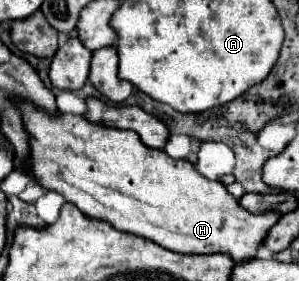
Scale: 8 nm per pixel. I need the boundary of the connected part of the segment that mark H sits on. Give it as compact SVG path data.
M16 100L22 110L26 130L30 132L30 170L28 174L46 190L58 192L66 202L76 204L84 214L106 220L114 228L130 234L144 236L156 244L182 252L182 254L214 254L222 252L234 260L246 260L260 248L266 230L270 230L280 214L264 212L250 214L238 206L238 202L228 194L226 186L218 180L208 180L202 176L194 164L188 160L174 160L164 150L146 148L134 132L118 132L118 128L106 128L88 122L84 116L58 114L48 116L30 102Z

